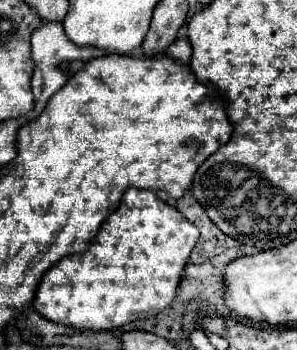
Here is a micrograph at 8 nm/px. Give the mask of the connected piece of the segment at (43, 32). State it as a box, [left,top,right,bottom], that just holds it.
[31,21,101,117]

